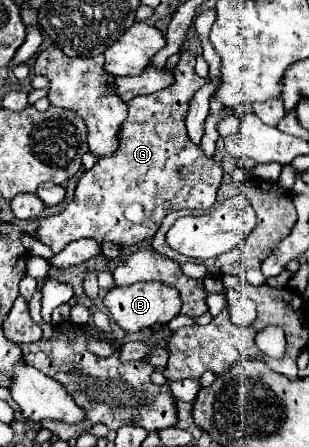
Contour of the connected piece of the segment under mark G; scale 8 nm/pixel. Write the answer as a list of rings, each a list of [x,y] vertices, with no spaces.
[[[184,51],[180,55],[178,65],[174,67],[174,85],[162,91],[156,91],[152,95],[140,95],[128,101],[128,117],[122,123],[120,129],[120,147],[118,153],[102,157],[96,161],[96,165],[86,171],[76,187],[74,201],[66,205],[64,211],[52,213],[48,217],[40,219],[38,227],[38,239],[48,245],[54,253],[60,253],[70,241],[90,237],[96,239],[98,243],[110,241],[116,245],[136,245],[144,239],[154,237],[158,231],[162,219],[178,209],[208,209],[216,201],[216,191],[222,183],[222,169],[214,159],[204,157],[198,145],[194,145],[188,139],[186,133],[186,113],[188,113],[188,103],[194,95],[196,89],[200,89],[206,79],[198,77],[194,73],[194,61],[196,57],[190,51]]]

